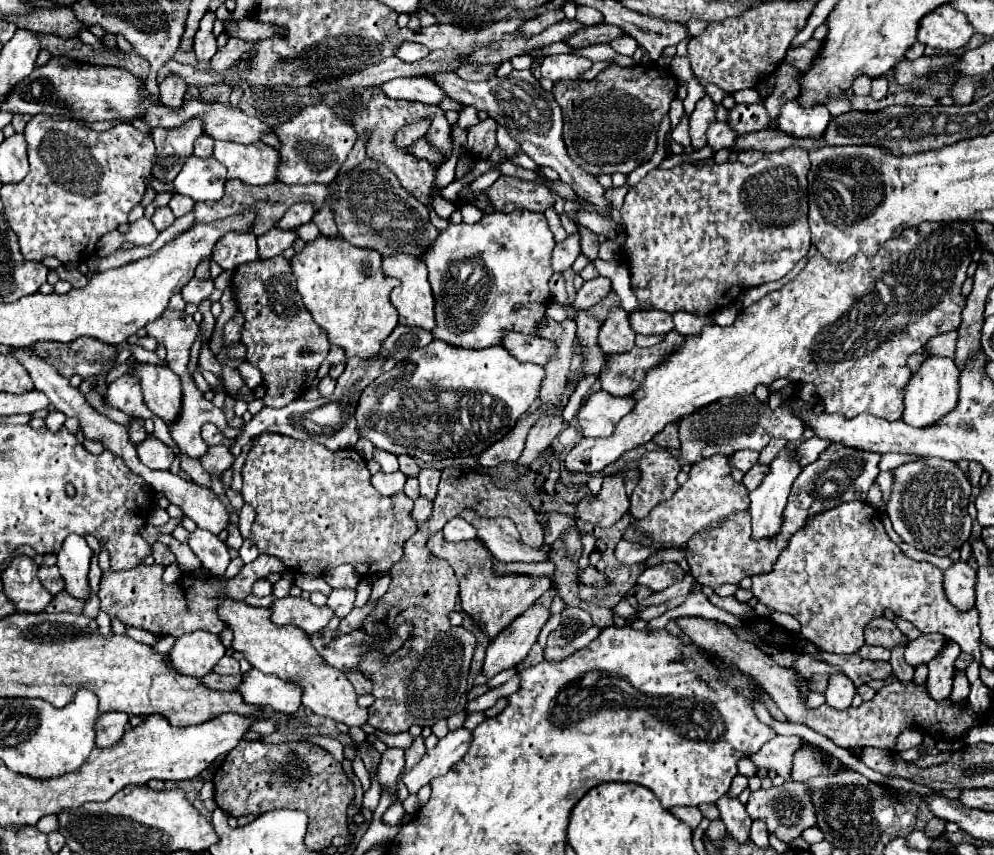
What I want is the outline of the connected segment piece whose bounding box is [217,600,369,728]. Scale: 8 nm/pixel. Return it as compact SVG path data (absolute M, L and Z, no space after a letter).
M223 600L217 606L217 614L233 632L233 650L245 654L245 660L265 674L277 674L283 680L297 680L297 684L303 686L303 706L307 706L311 712L327 716L335 722L343 722L345 726L361 728L367 724L369 714L367 710L359 708L353 684L345 678L343 672L321 664L321 656L317 656L315 648L301 628L279 628L271 622L269 608L253 608L245 602L235 600Z

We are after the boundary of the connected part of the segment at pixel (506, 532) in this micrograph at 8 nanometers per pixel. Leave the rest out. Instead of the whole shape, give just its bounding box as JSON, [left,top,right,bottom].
[459,510,551,562]

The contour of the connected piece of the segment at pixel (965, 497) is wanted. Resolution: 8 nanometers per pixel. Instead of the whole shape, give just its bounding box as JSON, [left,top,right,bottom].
[885,458,973,556]

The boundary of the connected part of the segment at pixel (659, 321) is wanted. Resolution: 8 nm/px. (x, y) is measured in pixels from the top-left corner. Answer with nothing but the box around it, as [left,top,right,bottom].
[629,310,673,334]

